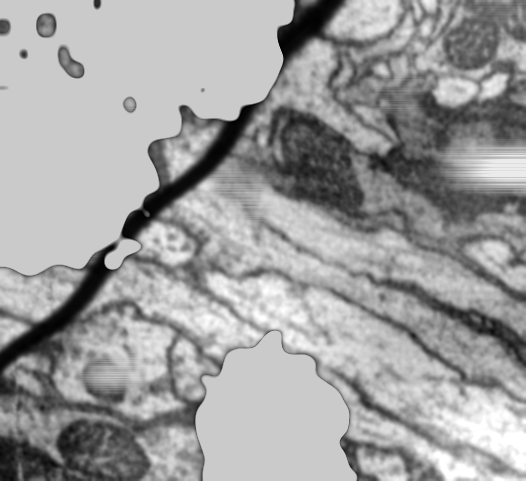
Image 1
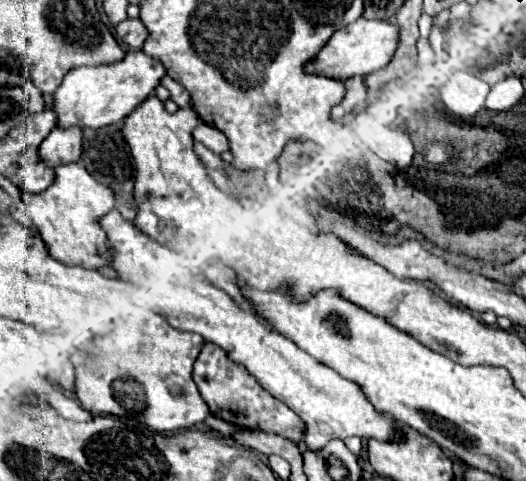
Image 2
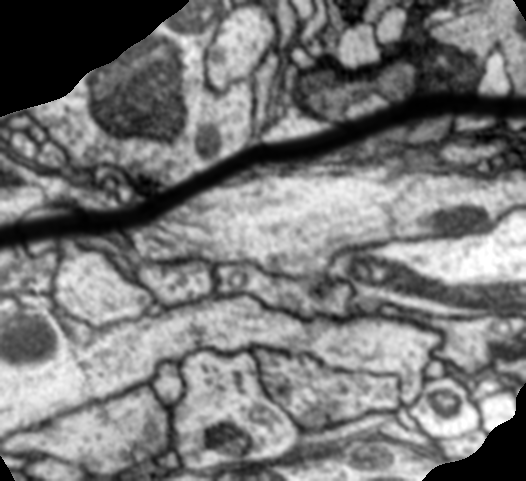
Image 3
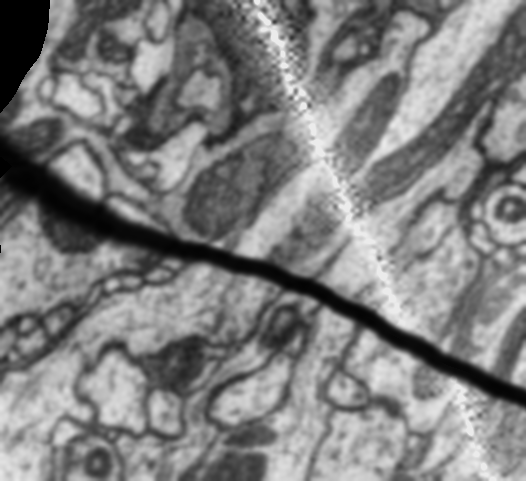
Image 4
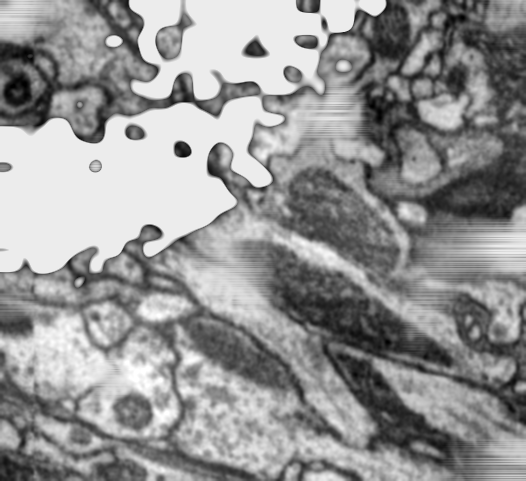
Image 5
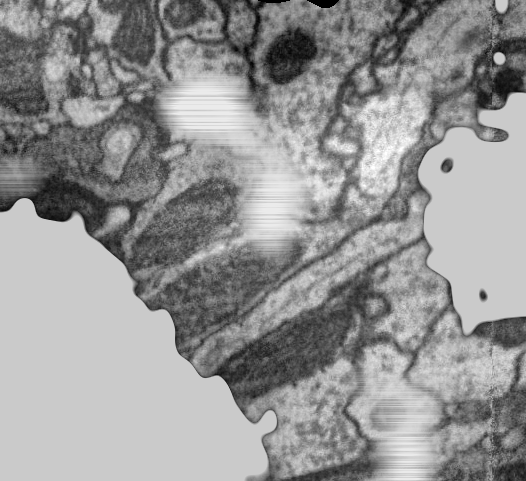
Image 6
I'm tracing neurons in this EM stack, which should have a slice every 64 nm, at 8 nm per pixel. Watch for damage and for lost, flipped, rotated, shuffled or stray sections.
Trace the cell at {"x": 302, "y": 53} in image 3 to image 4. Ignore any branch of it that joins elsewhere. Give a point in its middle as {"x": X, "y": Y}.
{"x": 124, "y": 125}

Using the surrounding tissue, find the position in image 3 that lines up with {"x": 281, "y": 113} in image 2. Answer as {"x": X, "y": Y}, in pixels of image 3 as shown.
{"x": 219, "y": 132}

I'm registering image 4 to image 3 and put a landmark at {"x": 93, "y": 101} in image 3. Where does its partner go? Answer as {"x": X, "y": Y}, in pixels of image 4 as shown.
{"x": 52, "y": 241}

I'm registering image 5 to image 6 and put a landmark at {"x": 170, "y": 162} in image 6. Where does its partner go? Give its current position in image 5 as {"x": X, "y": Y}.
{"x": 355, "y": 162}

